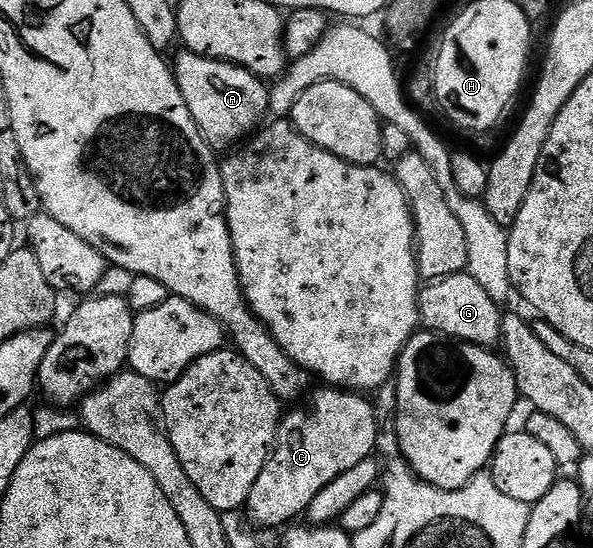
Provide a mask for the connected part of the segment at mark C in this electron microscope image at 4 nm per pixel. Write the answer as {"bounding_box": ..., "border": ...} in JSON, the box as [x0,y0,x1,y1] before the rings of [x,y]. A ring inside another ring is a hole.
{"bounding_box":[244,387,378,529],"border":[[[322,387],[311,399],[310,409],[298,408],[302,407],[291,408],[294,410],[291,413],[289,410],[279,423],[272,456],[246,500],[244,513],[251,526],[263,525],[266,529],[289,526],[305,514],[312,499],[336,475],[344,475],[344,471],[371,457],[378,448],[378,420],[374,418],[373,404],[363,394]]]}

